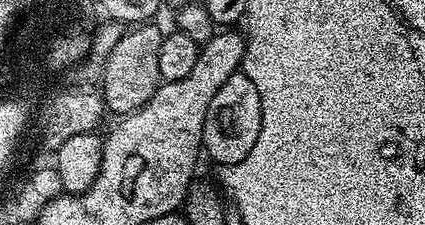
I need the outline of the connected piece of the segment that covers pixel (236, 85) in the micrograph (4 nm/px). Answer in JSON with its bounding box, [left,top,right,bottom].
[201,70,261,166]

